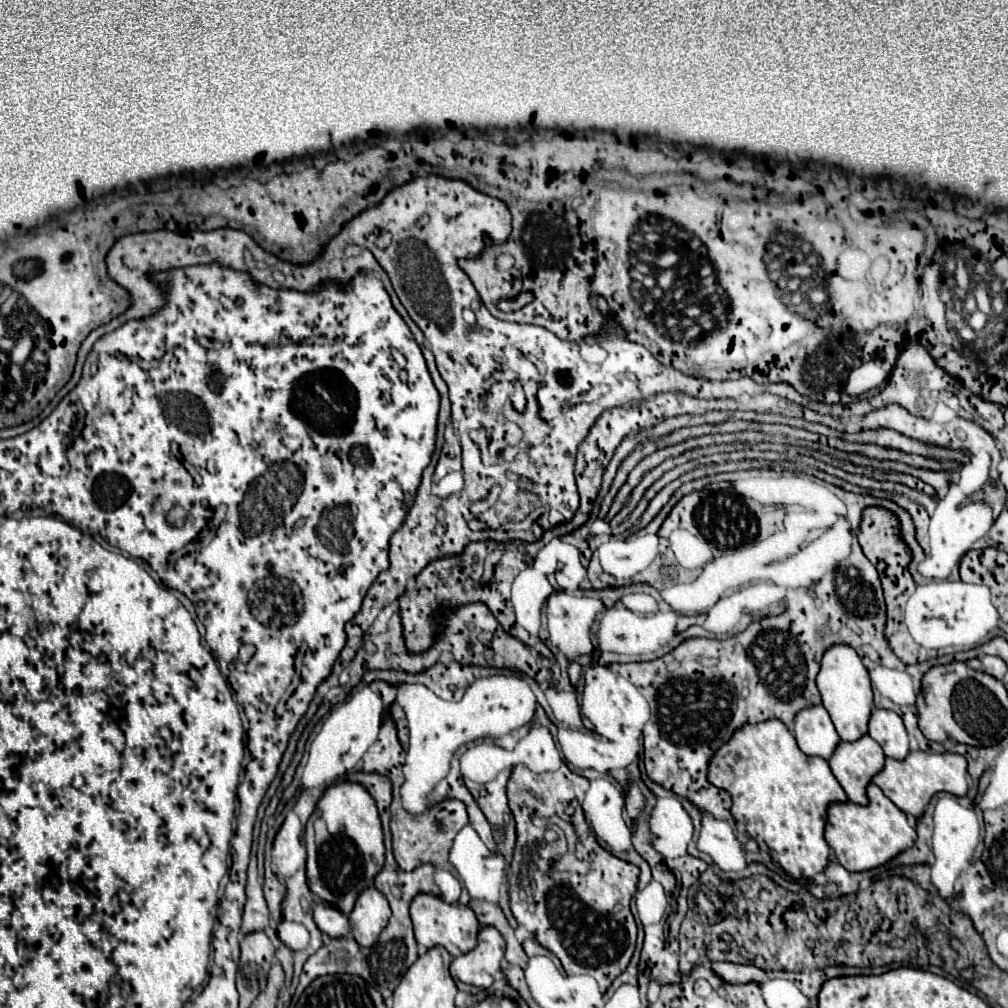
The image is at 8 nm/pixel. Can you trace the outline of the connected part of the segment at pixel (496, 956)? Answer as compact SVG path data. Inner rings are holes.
M481 925L477 947L451 961L451 975L467 993L479 993L491 987L493 975L499 971L505 955L505 939L493 925Z

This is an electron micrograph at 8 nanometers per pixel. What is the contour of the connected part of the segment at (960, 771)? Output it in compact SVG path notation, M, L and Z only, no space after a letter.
M911 751L903 761L885 759L883 769L873 775L873 783L879 785L879 789L907 815L919 817L923 815L925 805L935 793L947 791L957 797L963 797L967 793L967 761L963 755L957 753L929 753L929 751Z

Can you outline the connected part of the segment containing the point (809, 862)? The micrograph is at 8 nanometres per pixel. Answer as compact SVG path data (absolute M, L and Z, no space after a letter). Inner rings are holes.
M767 719L755 725L743 725L739 727L733 737L719 747L711 761L709 761L709 783L715 787L727 791L733 799L731 815L735 821L743 823L747 833L757 833L755 841L761 851L767 851L773 861L779 861L779 865L791 873L795 879L811 879L813 875L821 873L829 863L829 845L823 837L825 829L825 815L827 805L831 801L847 801L845 791L833 777L827 761L823 757L809 757L805 755L797 743L791 731L779 721L779 719Z

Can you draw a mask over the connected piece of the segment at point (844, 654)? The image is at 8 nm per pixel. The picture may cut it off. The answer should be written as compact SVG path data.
M831 645L821 659L821 669L817 673L817 689L823 699L839 737L843 741L857 741L867 733L867 721L873 709L873 693L869 683L869 673L851 645Z

